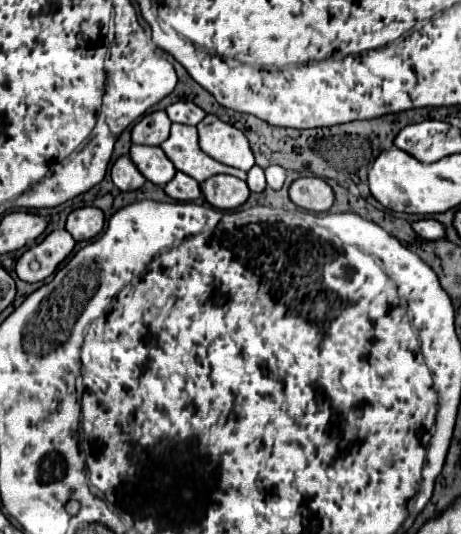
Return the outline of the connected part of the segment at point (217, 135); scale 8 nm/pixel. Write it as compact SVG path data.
M206 114L206 118L198 124L198 136L200 148L214 160L240 168L244 172L254 166L254 156L246 136L216 116Z

